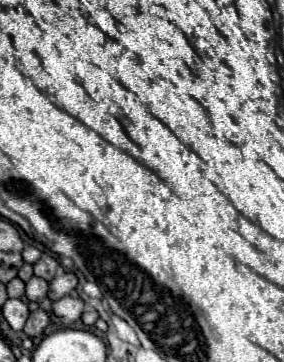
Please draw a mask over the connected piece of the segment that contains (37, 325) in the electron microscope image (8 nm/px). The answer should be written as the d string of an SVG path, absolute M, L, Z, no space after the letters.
M37 309L37 311L33 311L33 313L29 315L23 331L25 331L27 337L37 337L37 335L43 333L43 329L45 329L47 325L49 325L49 313Z

